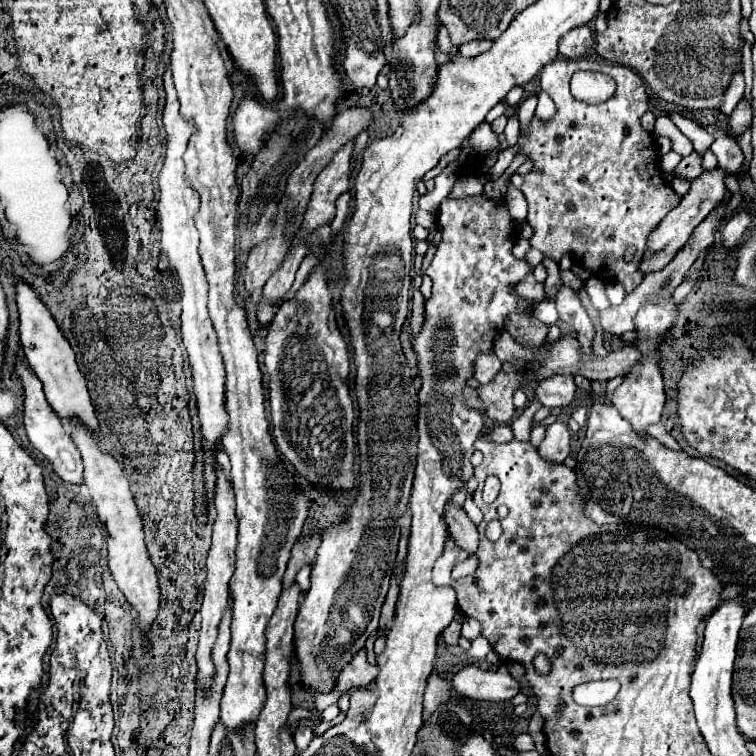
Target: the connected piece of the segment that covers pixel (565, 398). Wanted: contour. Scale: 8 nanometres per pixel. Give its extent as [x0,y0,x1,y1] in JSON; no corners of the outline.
[535,374,575,408]

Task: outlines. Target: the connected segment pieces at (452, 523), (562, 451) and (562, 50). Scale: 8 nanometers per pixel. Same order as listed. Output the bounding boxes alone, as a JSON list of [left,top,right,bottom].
[[445,502,479,552],[537,420,571,464],[559,26,595,60]]

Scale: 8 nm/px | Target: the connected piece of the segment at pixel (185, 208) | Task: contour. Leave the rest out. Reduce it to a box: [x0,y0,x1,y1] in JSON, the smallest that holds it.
[159,72,229,454]

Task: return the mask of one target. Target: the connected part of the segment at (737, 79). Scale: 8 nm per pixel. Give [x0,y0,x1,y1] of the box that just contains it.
[719,74,745,116]

